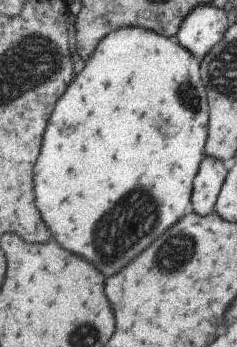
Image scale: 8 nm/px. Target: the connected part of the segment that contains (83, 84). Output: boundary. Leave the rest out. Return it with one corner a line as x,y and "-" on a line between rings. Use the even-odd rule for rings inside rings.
122,27
118,33
112,33
110,37
106,37
106,41
102,41
102,45
98,45
98,53
94,53
94,57
88,61
86,69
78,75
78,81
74,81
74,85
70,85
66,97
62,97
62,101
58,101
58,109
54,111
54,121
50,121
50,129
46,129
42,157
38,159
38,169
34,175
38,209
42,213
42,219
50,225
50,231
54,233
56,241
64,249
94,261
96,267
106,277
112,277
118,271
122,271
126,265
130,265
162,233
166,233
168,225
178,221
178,217
188,209
188,197
192,196
190,195
192,177
196,179
198,163
203,160
206,123
208,123
208,109
206,109
204,85
200,79
199,60
188,49
176,42
173,37
166,37
156,31
140,27

